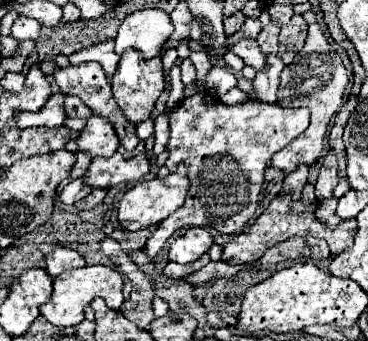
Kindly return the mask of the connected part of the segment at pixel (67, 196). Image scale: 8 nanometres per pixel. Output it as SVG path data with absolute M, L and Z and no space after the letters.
M77 178L77 180L69 182L69 184L63 188L63 192L59 194L59 198L61 198L63 204L75 204L77 200L83 200L91 190L93 190L93 188L87 186L83 178Z

